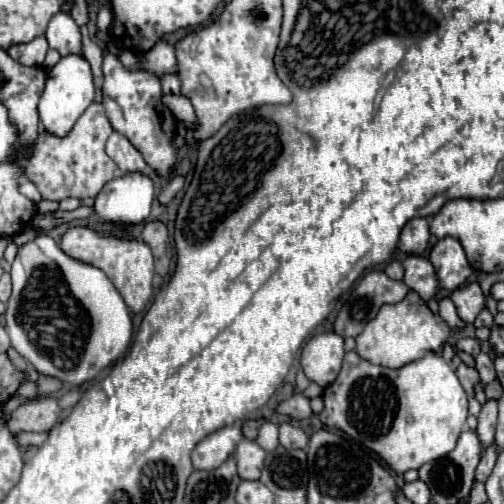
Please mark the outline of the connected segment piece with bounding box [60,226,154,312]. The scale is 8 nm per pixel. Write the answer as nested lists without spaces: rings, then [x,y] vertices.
[[[74,226],[62,236],[60,248],[72,258],[104,270],[106,276],[114,282],[114,286],[118,286],[118,292],[122,294],[122,298],[126,298],[126,306],[130,306],[132,312],[144,310],[144,306],[152,296],[152,276],[154,276],[154,258],[146,242],[138,238],[118,238],[112,234],[96,232],[94,228],[88,226]]]

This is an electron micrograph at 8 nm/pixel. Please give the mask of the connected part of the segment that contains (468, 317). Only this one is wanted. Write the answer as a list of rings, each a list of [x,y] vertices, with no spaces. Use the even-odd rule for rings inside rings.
[[[472,282],[466,290],[454,290],[450,298],[458,308],[458,316],[470,324],[480,314],[480,310],[486,306],[486,298],[484,298],[478,282]]]

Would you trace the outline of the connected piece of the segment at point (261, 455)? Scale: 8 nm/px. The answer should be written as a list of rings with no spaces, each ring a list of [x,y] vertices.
[[[242,440],[234,452],[234,460],[238,464],[238,476],[242,480],[258,480],[260,470],[264,466],[266,450],[260,448],[254,440]]]

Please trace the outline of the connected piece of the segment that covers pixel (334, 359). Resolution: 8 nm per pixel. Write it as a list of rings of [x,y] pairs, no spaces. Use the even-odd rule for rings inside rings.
[[[330,332],[310,338],[302,350],[300,364],[304,374],[316,382],[320,388],[326,388],[338,376],[344,358],[344,340]]]

